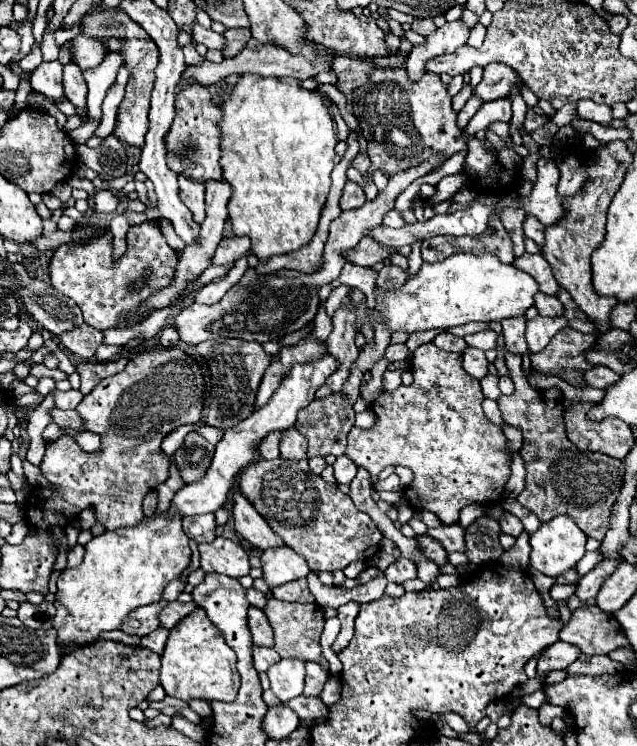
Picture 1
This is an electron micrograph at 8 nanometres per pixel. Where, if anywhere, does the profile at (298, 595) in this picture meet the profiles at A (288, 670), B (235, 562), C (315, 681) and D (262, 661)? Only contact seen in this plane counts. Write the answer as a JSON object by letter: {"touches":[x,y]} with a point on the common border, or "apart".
{"A":"apart","B":"apart","C":"apart","D":"apart"}

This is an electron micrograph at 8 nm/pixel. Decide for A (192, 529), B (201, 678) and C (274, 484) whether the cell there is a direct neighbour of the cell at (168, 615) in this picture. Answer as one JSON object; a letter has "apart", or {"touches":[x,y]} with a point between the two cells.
{"A":"apart","B":{"touches":[182,619]},"C":"apart"}

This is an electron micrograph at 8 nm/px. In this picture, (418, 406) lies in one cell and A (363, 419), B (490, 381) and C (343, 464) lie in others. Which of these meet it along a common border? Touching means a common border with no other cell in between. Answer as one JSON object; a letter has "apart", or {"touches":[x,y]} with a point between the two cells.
{"A":{"touches":[373,424]},"B":{"touches":[481,388]},"C":{"touches":[351,460]}}

